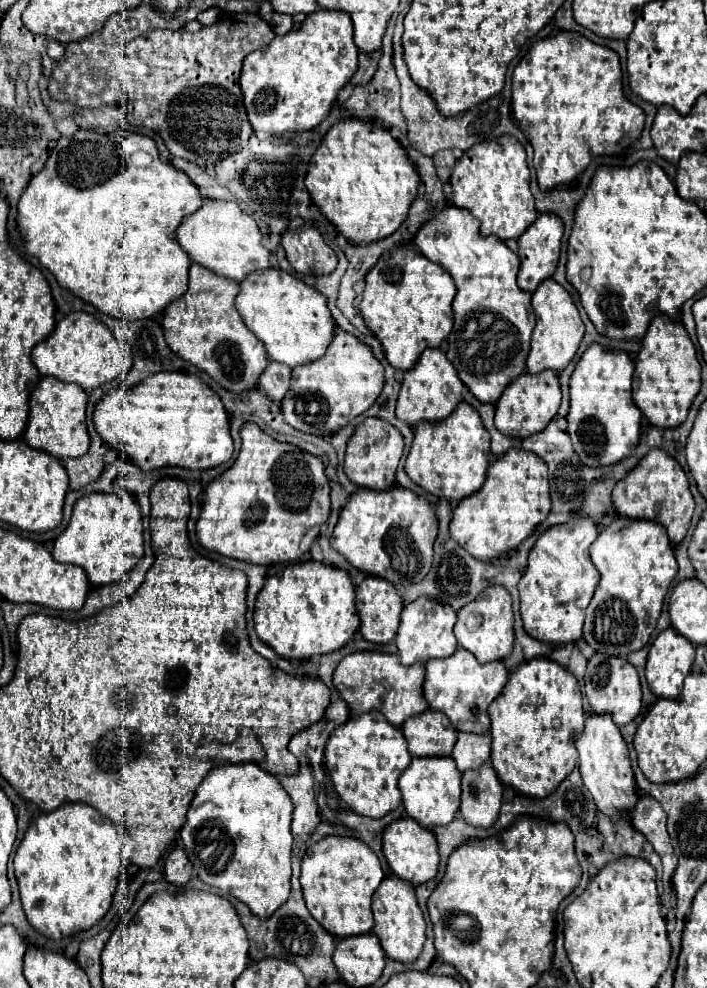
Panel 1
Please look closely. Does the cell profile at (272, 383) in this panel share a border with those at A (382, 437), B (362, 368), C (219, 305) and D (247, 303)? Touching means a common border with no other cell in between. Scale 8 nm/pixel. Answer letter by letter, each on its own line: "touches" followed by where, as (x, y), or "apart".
A: apart
B: touches (288, 386)
C: touches (261, 373)
D: touches (282, 363)

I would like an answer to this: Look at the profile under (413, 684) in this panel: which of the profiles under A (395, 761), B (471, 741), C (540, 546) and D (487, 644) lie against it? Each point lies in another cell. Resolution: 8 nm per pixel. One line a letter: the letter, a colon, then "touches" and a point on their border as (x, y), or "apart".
A: touches (378, 711)
B: apart
C: apart
D: apart

